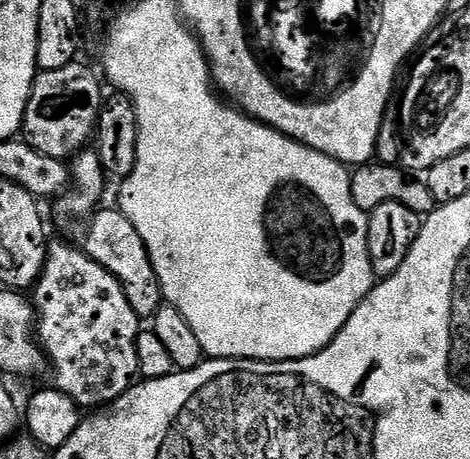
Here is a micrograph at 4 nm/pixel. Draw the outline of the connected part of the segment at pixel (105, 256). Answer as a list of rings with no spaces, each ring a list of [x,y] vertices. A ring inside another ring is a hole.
[[[119,207],[103,208],[91,217],[92,225],[88,228],[88,237],[82,243],[82,251],[94,262],[98,262],[98,266],[114,274],[130,306],[134,306],[134,314],[138,314],[141,321],[151,321],[161,304],[165,303],[165,298],[158,282],[158,274],[154,270],[154,262],[150,262],[146,242],[142,242],[142,234],[134,230],[134,222],[130,222],[130,218],[126,218]]]

